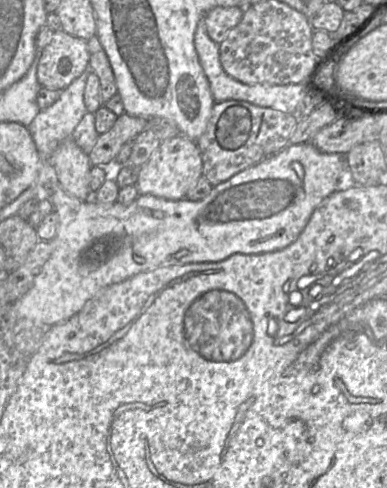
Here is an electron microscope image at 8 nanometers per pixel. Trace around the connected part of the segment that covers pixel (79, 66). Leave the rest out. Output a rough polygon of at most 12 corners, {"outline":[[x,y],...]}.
{"outline":[[54,31],[37,66],[62,91],[90,71],[87,41]]}

